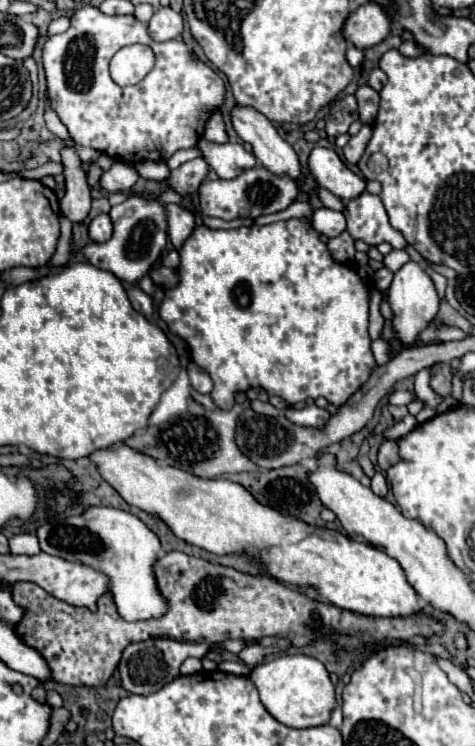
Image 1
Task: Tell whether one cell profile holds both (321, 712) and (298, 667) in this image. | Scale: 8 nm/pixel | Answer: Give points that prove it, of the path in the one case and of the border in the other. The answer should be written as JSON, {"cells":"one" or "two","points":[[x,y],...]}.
{"cells":"one","points":[[305,690]]}

